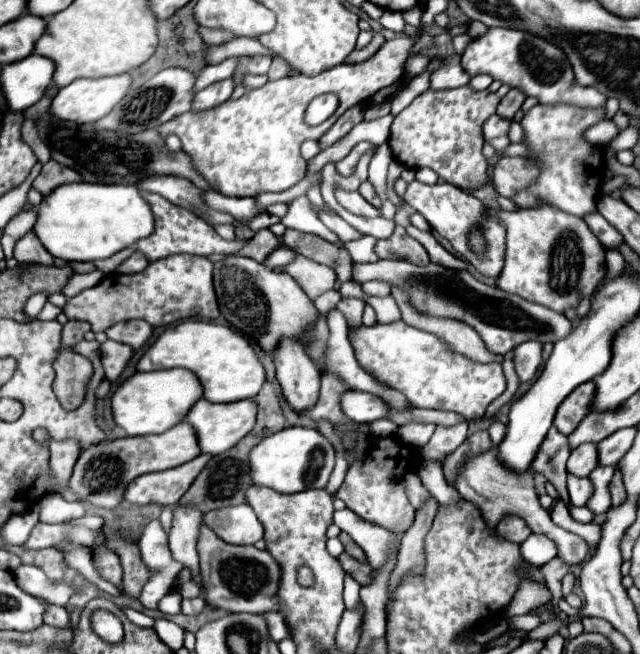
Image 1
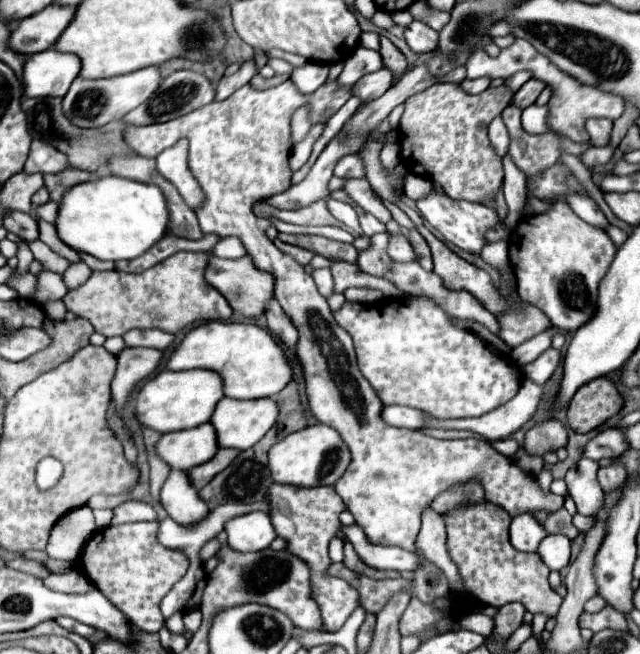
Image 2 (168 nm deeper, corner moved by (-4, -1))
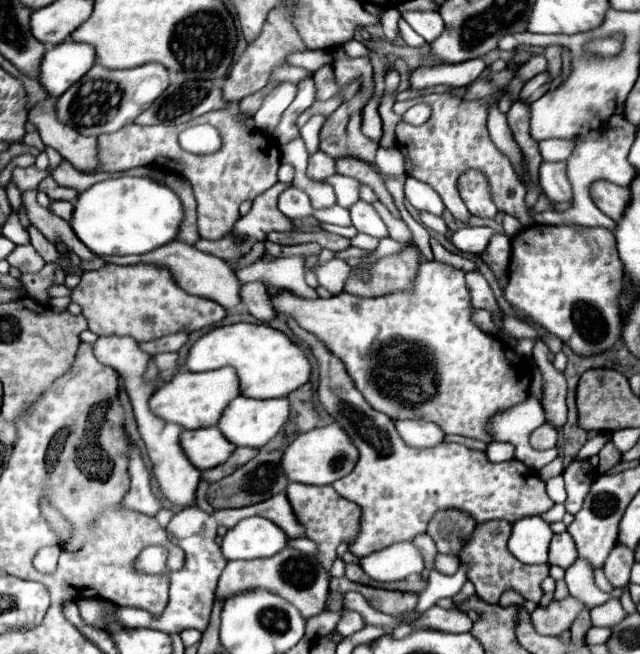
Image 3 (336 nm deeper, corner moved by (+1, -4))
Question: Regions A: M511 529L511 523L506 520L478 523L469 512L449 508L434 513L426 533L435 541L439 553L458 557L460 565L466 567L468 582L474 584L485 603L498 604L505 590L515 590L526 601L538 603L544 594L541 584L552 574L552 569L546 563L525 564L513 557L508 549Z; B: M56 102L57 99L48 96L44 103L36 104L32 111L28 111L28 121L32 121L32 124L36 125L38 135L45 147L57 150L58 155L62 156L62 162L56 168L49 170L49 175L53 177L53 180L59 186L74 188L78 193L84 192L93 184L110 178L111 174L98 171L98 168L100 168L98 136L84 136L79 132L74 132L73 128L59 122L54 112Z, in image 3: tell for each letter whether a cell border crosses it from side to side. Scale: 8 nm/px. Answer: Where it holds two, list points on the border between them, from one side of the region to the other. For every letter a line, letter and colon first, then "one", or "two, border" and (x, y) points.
A: two, border (477, 522), (457, 553), (458, 556)
B: two, border (62, 159), (66, 159), (81, 171), (97, 171)

